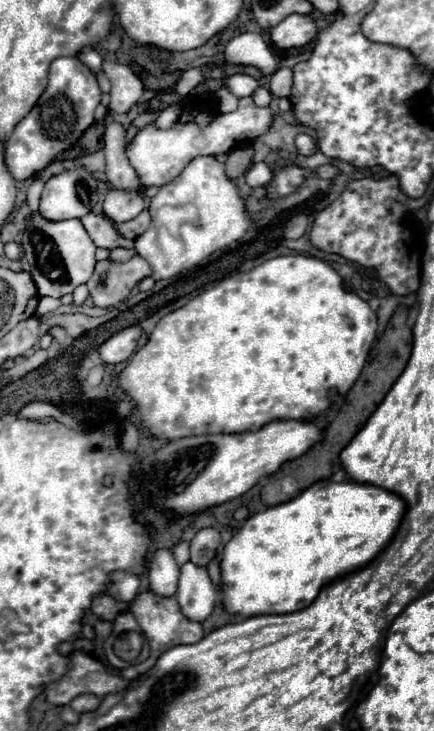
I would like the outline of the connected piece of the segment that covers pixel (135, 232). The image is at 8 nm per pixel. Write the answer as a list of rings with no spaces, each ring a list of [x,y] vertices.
[[[143,210],[137,218],[127,220],[127,222],[123,222],[123,224],[115,224],[115,222],[113,222],[113,226],[115,226],[115,230],[117,230],[123,238],[131,238],[131,240],[135,240],[137,236],[141,236],[141,234],[147,230],[149,222],[151,222],[149,212]]]

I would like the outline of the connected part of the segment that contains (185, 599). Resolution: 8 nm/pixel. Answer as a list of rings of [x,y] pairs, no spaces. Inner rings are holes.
[[[191,562],[181,566],[179,586],[177,586],[177,602],[181,612],[195,622],[203,622],[215,608],[217,590],[205,568],[199,568]]]

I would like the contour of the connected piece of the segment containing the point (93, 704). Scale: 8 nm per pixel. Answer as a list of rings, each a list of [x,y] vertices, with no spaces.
[[[83,694],[83,696],[77,696],[75,700],[71,700],[71,708],[77,712],[77,714],[83,714],[83,712],[91,712],[99,706],[99,698],[97,696],[91,696],[91,694]]]

